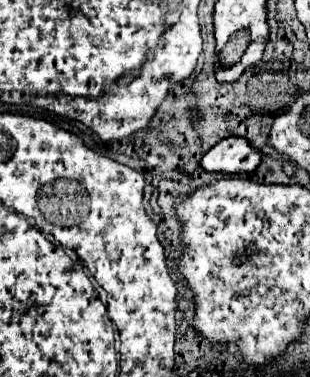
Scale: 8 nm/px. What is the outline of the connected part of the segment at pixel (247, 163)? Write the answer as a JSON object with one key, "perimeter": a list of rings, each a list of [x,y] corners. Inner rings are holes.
{"perimeter":[[[230,135],[214,145],[200,161],[202,169],[206,171],[220,171],[220,173],[252,173],[262,161],[262,153],[246,139]]]}

